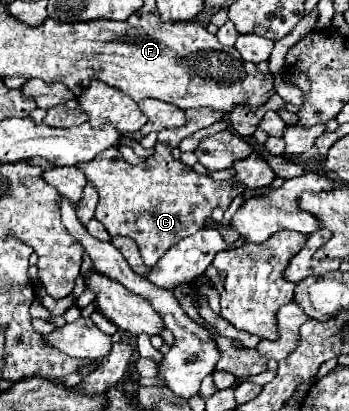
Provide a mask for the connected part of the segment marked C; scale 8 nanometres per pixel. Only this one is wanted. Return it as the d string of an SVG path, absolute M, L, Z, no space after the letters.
M191 108L187 112L187 124L161 130L157 152L137 166L131 166L116 148L100 152L91 162L77 164L77 168L87 176L87 182L93 184L99 192L99 222L111 236L121 234L133 238L147 266L155 266L165 250L169 250L185 236L201 230L213 208L219 206L225 210L231 200L245 190L243 186L233 186L231 180L217 182L209 176L195 174L193 168L171 156L171 148L179 146L183 138L191 136L199 128L211 126L221 118L223 112Z

